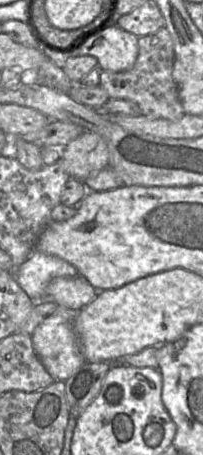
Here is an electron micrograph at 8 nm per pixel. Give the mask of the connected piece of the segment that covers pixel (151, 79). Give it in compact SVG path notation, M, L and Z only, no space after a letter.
M164 26L151 35L138 37L139 52L132 69L122 72L103 70L99 85L109 99L124 99L135 102L141 116L154 119L178 120L183 114L178 88L172 77L174 46L169 31Z

